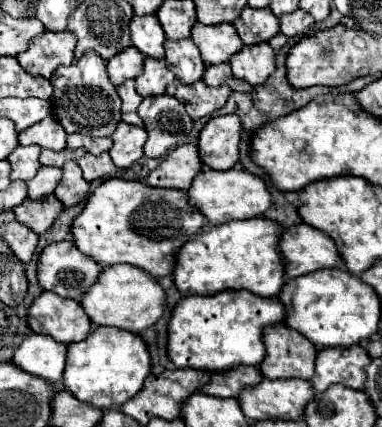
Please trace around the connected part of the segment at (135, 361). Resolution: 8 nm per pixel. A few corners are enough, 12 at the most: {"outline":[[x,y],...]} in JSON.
{"outline":[[93,327],[67,345],[65,389],[101,411],[151,373],[145,341]]}

